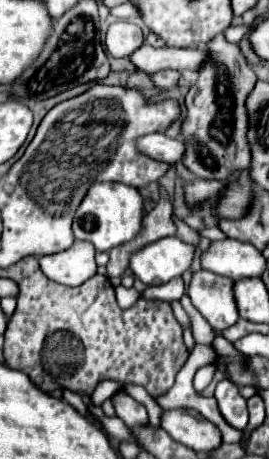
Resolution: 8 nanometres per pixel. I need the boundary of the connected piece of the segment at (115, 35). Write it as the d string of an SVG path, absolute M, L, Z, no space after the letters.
M132 21L112 23L106 31L106 49L112 57L130 57L144 43L142 29Z

